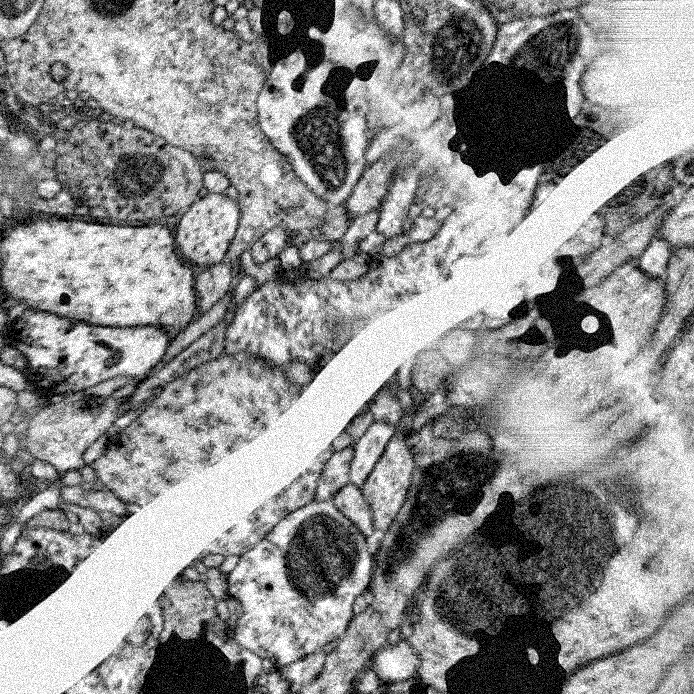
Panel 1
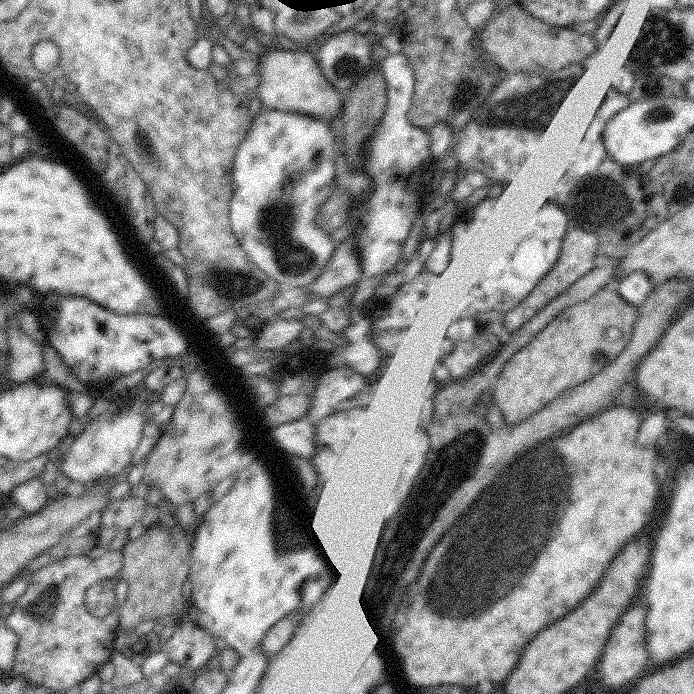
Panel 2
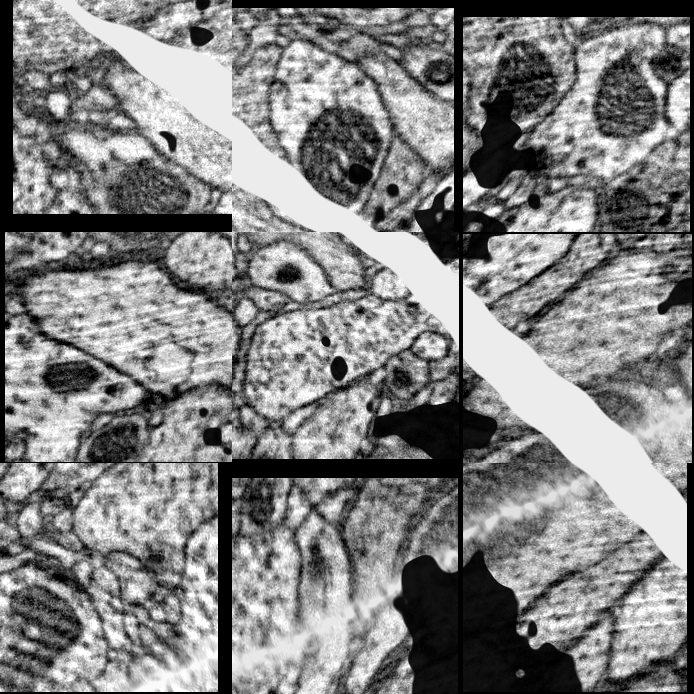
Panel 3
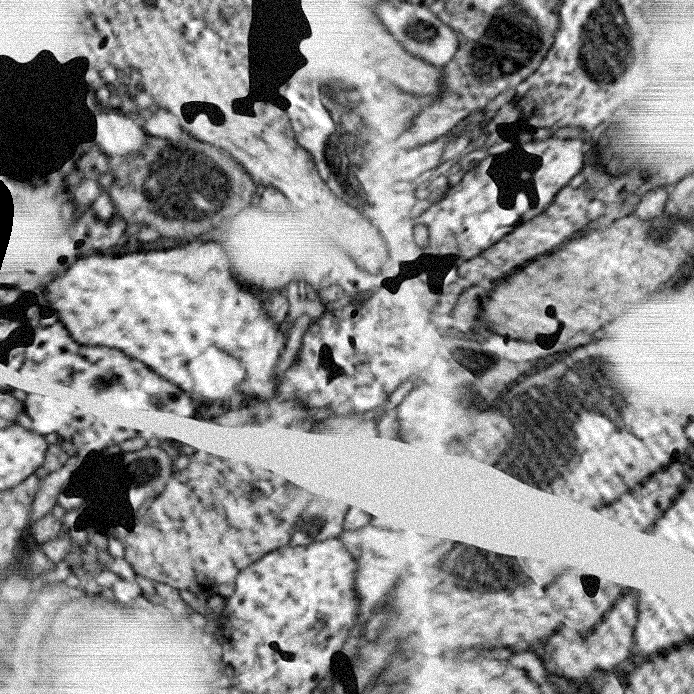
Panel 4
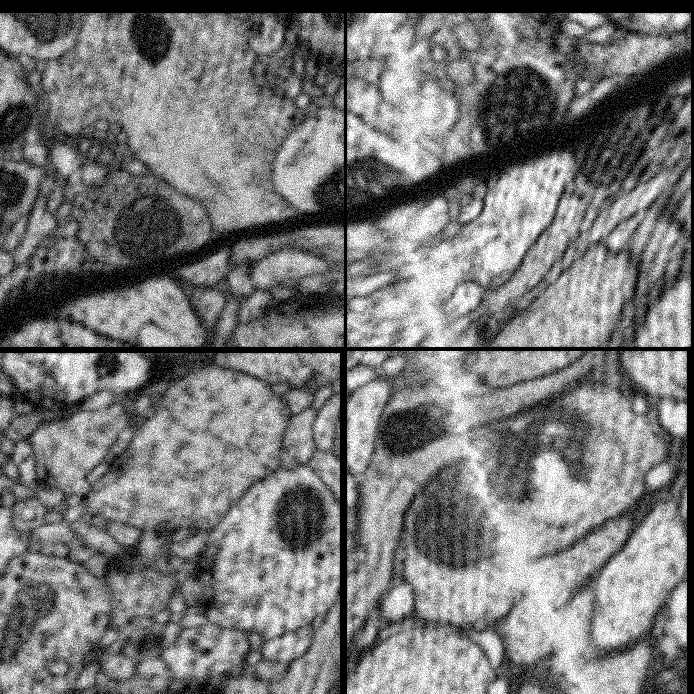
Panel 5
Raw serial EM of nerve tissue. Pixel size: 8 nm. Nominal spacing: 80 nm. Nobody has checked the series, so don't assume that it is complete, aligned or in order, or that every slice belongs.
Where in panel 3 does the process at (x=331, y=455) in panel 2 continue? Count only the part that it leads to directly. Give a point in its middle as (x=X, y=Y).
(x=334, y=434)

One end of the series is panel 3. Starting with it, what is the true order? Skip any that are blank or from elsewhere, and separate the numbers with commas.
3, 4, 5, 1, 2

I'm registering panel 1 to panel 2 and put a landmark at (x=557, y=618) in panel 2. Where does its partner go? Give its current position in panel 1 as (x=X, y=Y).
(x=602, y=657)

